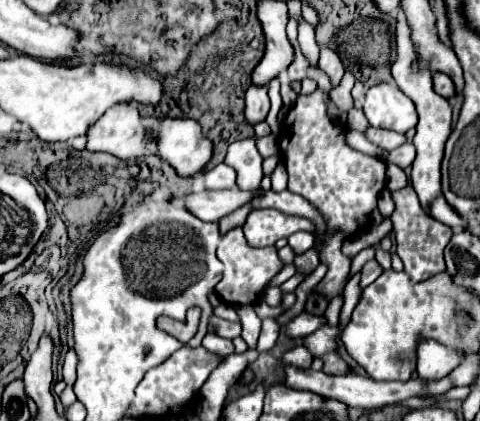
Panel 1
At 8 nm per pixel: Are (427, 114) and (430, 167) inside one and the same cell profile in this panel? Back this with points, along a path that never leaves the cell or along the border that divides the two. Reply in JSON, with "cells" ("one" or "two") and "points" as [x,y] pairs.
{"cells":"one","points":[[436,136]]}

